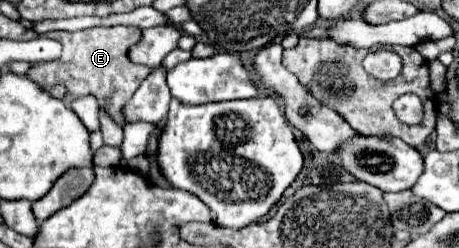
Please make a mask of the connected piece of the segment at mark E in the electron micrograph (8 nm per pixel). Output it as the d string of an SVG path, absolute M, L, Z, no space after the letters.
M93 27L85 31L53 31L47 37L59 41L63 45L63 55L57 61L33 65L29 71L29 79L39 85L55 85L57 81L65 83L69 89L69 97L65 97L65 105L83 95L95 95L99 105L109 111L109 115L121 123L121 105L133 97L141 81L151 73L151 67L131 63L127 53L141 39L141 29L137 27Z

